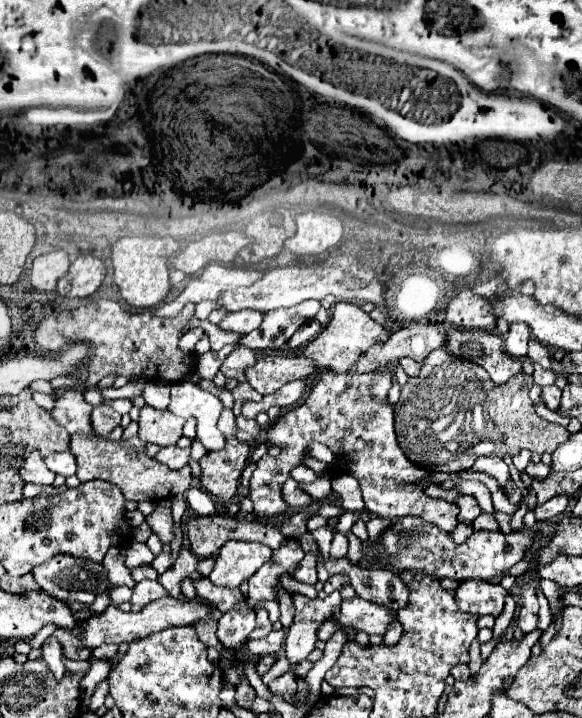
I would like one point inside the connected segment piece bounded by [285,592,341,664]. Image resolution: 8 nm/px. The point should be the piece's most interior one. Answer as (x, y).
(301, 638)

